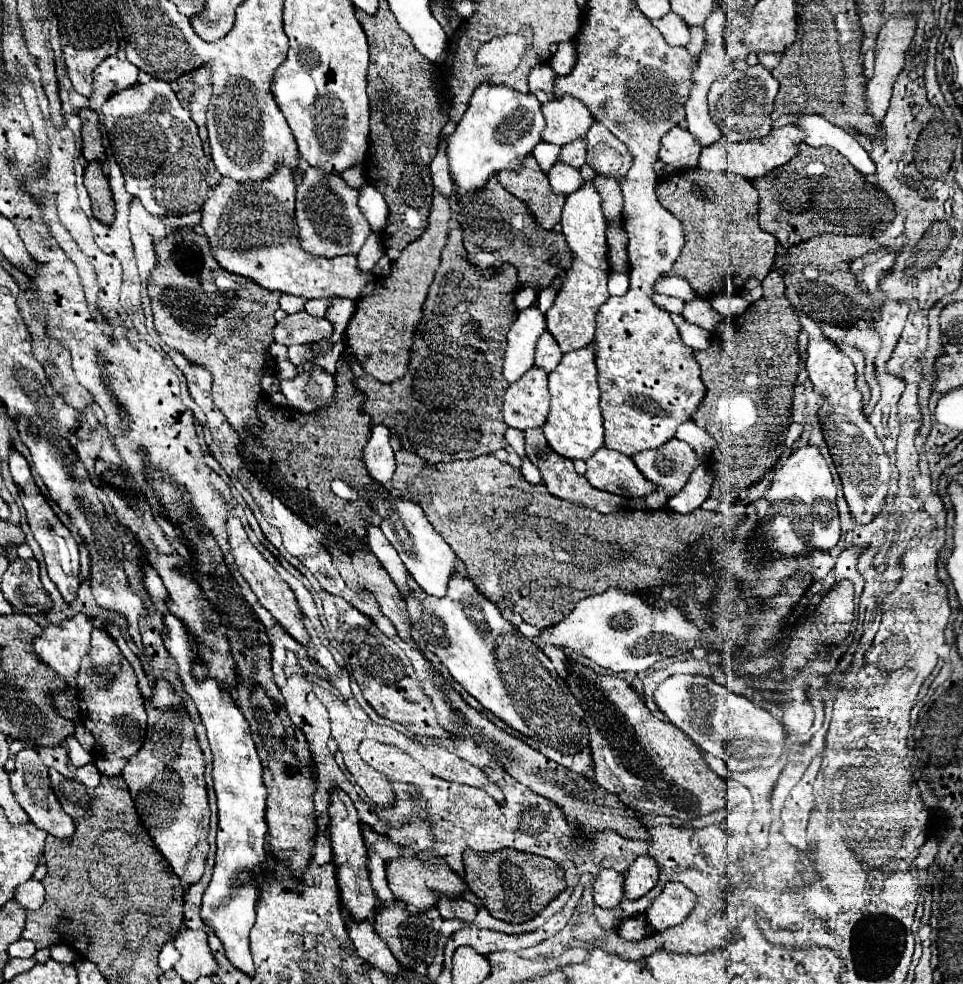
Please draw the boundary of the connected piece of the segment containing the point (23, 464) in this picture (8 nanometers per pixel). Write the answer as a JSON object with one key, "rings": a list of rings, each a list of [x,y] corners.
{"rings":[[[11,449],[9,467],[11,467],[13,481],[15,481],[17,489],[19,489],[23,507],[25,507],[25,511],[27,511],[27,521],[29,521],[29,525],[31,525],[31,531],[33,531],[37,543],[39,543],[41,549],[43,549],[43,557],[45,557],[45,565],[47,565],[49,579],[57,585],[57,589],[61,591],[63,599],[69,603],[69,601],[73,601],[73,599],[77,597],[77,589],[79,589],[79,581],[77,581],[77,575],[79,575],[79,545],[77,545],[77,541],[73,539],[73,535],[69,533],[69,529],[57,519],[57,515],[55,515],[53,509],[49,507],[47,499],[43,497],[43,493],[41,493],[39,487],[35,485],[33,475],[31,475],[31,469],[29,469],[29,463],[27,463],[25,457],[23,457],[21,453],[17,453],[15,449]]]}

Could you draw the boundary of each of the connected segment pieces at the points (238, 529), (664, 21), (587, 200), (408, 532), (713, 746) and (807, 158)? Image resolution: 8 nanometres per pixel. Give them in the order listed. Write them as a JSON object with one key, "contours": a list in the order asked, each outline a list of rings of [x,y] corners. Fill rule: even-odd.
{"contours":[[[[229,517],[229,521],[227,521],[227,531],[229,531],[229,543],[231,543],[231,547],[233,547],[233,555],[235,555],[235,561],[237,561],[237,565],[239,565],[239,571],[241,571],[241,575],[247,579],[251,591],[257,595],[259,603],[273,615],[273,619],[275,619],[297,643],[301,643],[303,647],[307,647],[307,645],[309,645],[309,633],[305,631],[303,613],[301,613],[301,609],[299,609],[299,605],[297,605],[297,599],[295,599],[293,591],[289,589],[289,585],[277,575],[277,571],[265,561],[265,557],[253,547],[253,543],[249,541],[249,537],[247,537],[247,533],[245,533],[245,529],[243,529],[243,525],[241,525],[241,521],[239,521],[237,517]]],[[[670,11],[664,17],[650,22],[661,31],[665,41],[671,46],[685,46],[689,43],[689,27],[683,23],[679,15]]],[[[591,181],[583,183],[583,187],[579,187],[575,193],[567,197],[561,215],[561,225],[569,251],[573,253],[573,261],[571,267],[565,271],[567,283],[563,283],[563,287],[559,289],[555,303],[545,313],[545,319],[547,331],[559,343],[561,351],[569,353],[579,347],[587,347],[591,343],[591,339],[595,337],[597,309],[609,299],[607,277],[611,273],[611,267],[607,261],[607,241],[605,241],[607,223],[601,213],[601,197]]],[[[381,489],[379,495],[375,491],[375,495],[371,495],[371,497],[375,497],[375,499],[371,499],[373,509],[379,511],[379,515],[383,517],[381,531],[385,533],[389,543],[397,549],[397,553],[399,553],[401,561],[405,563],[407,571],[411,573],[411,577],[417,581],[417,585],[425,593],[429,593],[433,597],[443,597],[447,593],[449,579],[457,571],[457,559],[455,559],[453,549],[431,527],[431,523],[425,519],[425,515],[417,503],[395,499],[387,489]]],[[[671,675],[653,691],[653,701],[669,723],[677,725],[705,753],[723,759],[731,771],[771,767],[785,751],[787,731],[783,723],[763,707],[731,693],[713,679],[699,675]]],[[[801,145],[799,155],[793,157],[789,165],[777,167],[761,179],[753,179],[753,185],[759,191],[759,223],[763,231],[771,231],[771,235],[775,235],[787,249],[823,233],[873,235],[885,223],[895,219],[895,207],[891,205],[889,197],[871,181],[867,181],[865,175],[855,171],[855,167],[851,167],[851,163],[839,155],[839,151],[829,147],[813,149],[809,145]]]]}

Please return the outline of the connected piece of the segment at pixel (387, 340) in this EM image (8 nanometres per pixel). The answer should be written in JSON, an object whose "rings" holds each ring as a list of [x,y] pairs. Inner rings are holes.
{"rings":[[[437,189],[433,193],[433,207],[429,215],[427,231],[405,247],[397,261],[393,261],[393,273],[389,277],[375,279],[375,293],[357,301],[355,315],[347,327],[351,351],[355,351],[363,369],[381,383],[391,383],[405,375],[409,351],[413,345],[413,333],[421,321],[421,307],[427,297],[427,289],[433,281],[435,267],[441,261],[441,249],[447,243],[451,207],[449,199]]]}

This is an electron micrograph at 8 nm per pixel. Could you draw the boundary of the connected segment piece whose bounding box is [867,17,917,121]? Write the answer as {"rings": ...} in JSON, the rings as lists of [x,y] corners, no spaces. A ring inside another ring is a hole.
{"rings":[[[891,17],[883,29],[879,31],[877,37],[877,47],[875,47],[875,75],[869,79],[867,83],[867,109],[871,111],[871,115],[881,121],[885,117],[885,111],[889,107],[889,99],[891,99],[891,89],[893,83],[897,79],[897,75],[903,71],[905,67],[905,53],[913,41],[917,29],[917,21],[911,17]]]}

